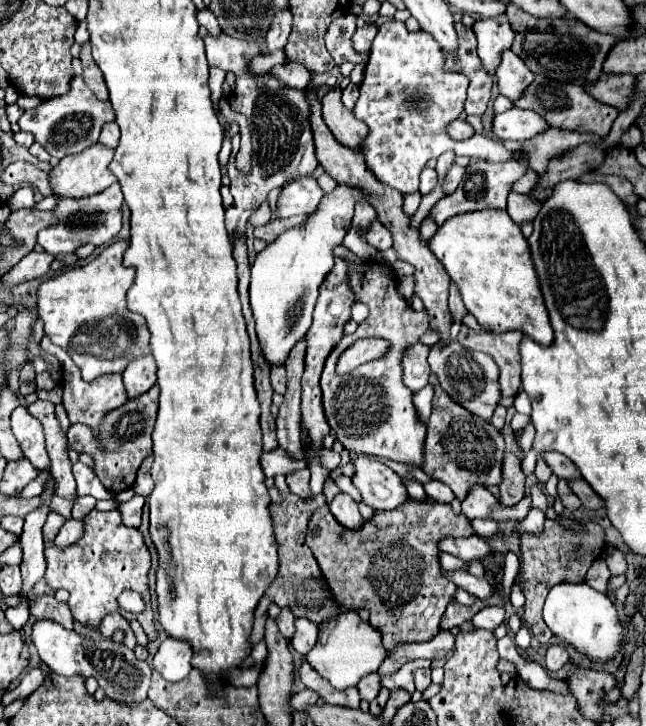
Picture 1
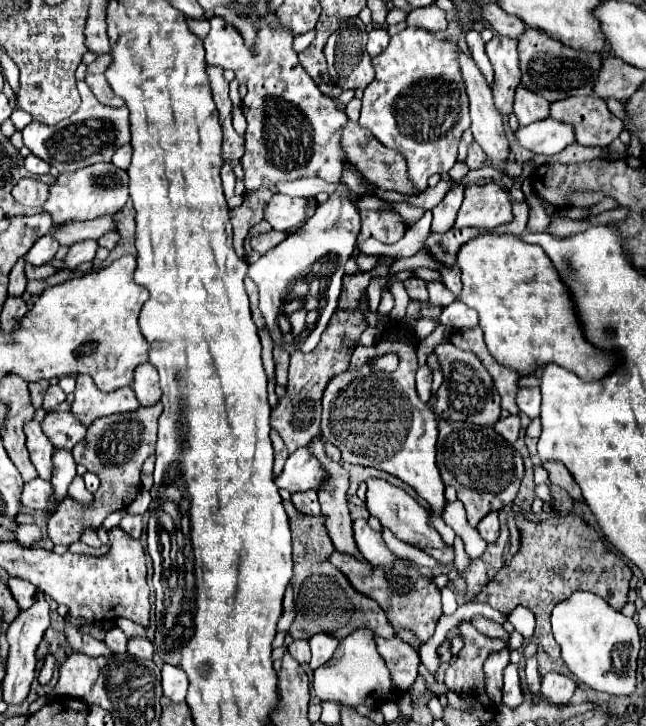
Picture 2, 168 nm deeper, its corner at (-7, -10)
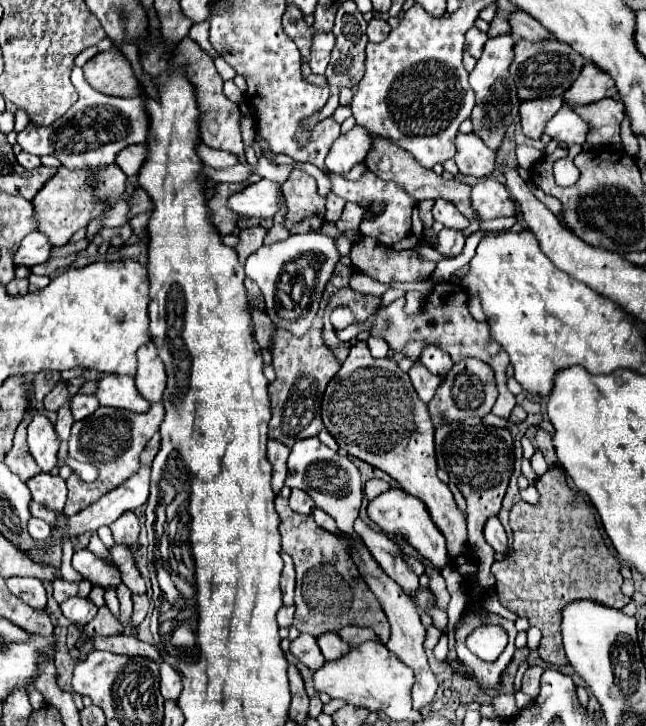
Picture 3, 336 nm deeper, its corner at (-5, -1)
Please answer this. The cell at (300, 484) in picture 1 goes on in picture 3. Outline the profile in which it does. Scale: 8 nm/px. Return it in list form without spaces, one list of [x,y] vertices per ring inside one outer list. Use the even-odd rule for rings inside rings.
[[[297,488],[291,490],[289,506],[291,506],[291,510],[295,510],[299,514],[313,514],[313,510],[315,510],[313,498],[309,498],[309,494],[305,490],[297,490]]]

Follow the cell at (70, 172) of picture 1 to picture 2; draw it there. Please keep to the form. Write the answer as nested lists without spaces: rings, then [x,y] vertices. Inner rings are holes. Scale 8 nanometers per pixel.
[[[95,163],[73,173],[61,173],[55,185],[49,187],[49,197],[43,203],[43,211],[51,215],[53,227],[61,227],[69,221],[87,221],[101,215],[115,215],[125,207],[127,199],[127,173],[117,169],[113,163]]]

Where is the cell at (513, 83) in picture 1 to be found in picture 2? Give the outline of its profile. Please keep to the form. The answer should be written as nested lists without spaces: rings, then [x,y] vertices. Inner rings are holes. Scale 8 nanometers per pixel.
[[[519,85],[517,93],[515,93],[515,105],[513,105],[513,113],[519,119],[519,125],[529,125],[535,121],[543,121],[549,117],[549,103],[547,99],[543,99],[537,93],[527,91],[523,85]]]

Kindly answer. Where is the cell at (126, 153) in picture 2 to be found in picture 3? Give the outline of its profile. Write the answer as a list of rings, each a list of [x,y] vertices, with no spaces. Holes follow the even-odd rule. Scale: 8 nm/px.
[[[135,144],[135,146],[127,146],[117,154],[117,164],[121,166],[121,170],[125,170],[127,176],[135,176],[141,168],[141,162],[145,160],[147,148],[145,144]]]

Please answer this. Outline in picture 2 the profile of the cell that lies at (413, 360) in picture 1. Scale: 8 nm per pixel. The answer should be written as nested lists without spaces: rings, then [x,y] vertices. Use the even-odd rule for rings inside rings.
[[[427,365],[419,367],[419,371],[417,371],[417,393],[419,393],[421,401],[425,401],[425,403],[431,397],[431,379],[433,379],[431,369]]]

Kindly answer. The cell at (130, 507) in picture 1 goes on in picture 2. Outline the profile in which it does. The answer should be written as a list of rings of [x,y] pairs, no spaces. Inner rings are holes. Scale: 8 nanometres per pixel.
[[[125,515],[119,523],[119,527],[133,539],[139,539],[143,533],[143,517],[141,515]]]

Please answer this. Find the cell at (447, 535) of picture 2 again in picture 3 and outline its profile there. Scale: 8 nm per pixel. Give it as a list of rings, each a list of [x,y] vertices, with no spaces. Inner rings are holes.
[[[361,518],[355,520],[355,532],[361,536],[363,544],[369,548],[371,556],[379,562],[379,566],[409,594],[413,596],[419,588],[419,576],[407,566],[405,552],[383,532],[369,528]]]

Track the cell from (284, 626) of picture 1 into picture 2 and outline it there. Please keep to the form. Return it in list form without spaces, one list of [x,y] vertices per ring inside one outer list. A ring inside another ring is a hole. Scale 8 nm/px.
[[[293,641],[289,645],[289,653],[299,663],[309,663],[309,659],[311,659],[311,651],[309,651],[309,643],[307,641]]]

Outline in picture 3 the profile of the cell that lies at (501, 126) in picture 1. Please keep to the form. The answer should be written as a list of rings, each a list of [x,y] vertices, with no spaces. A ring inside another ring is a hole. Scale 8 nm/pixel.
[[[561,106],[561,110],[545,124],[547,136],[551,136],[557,142],[567,142],[567,144],[585,144],[585,134],[587,134],[587,122],[583,122],[569,106]]]

